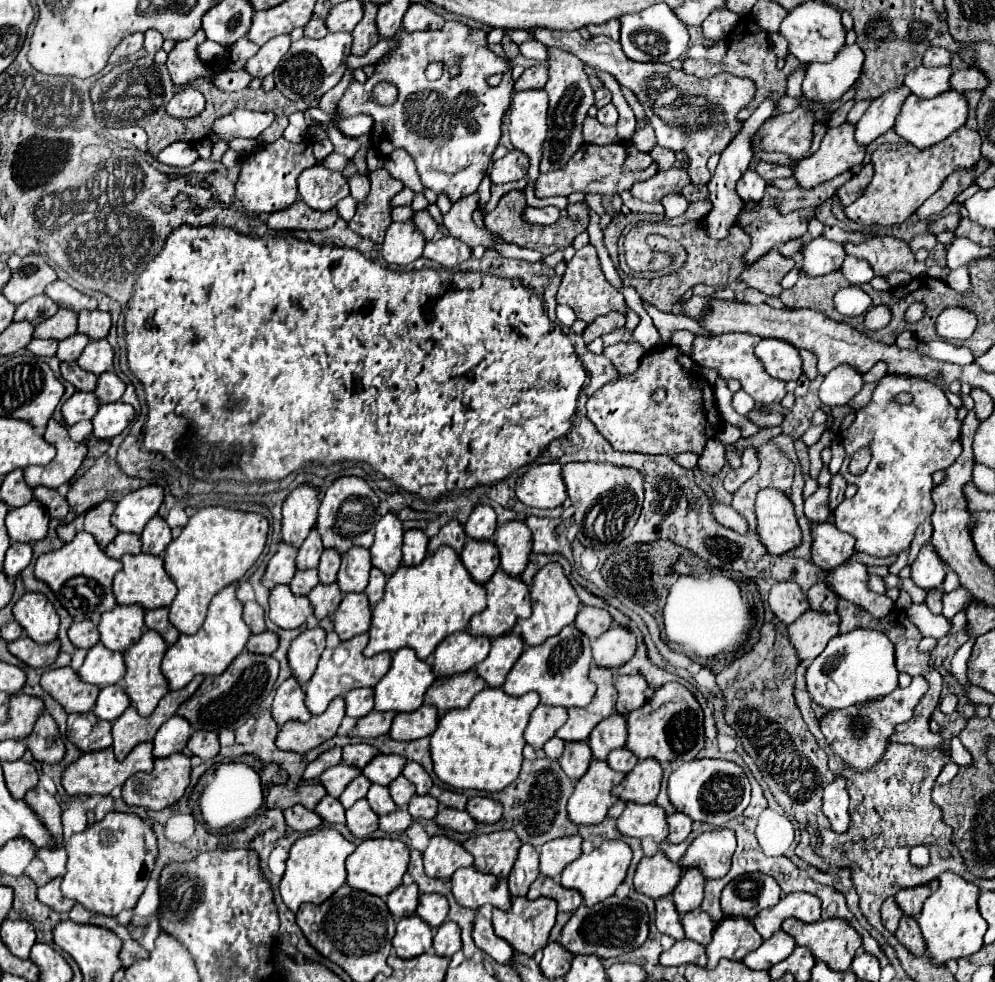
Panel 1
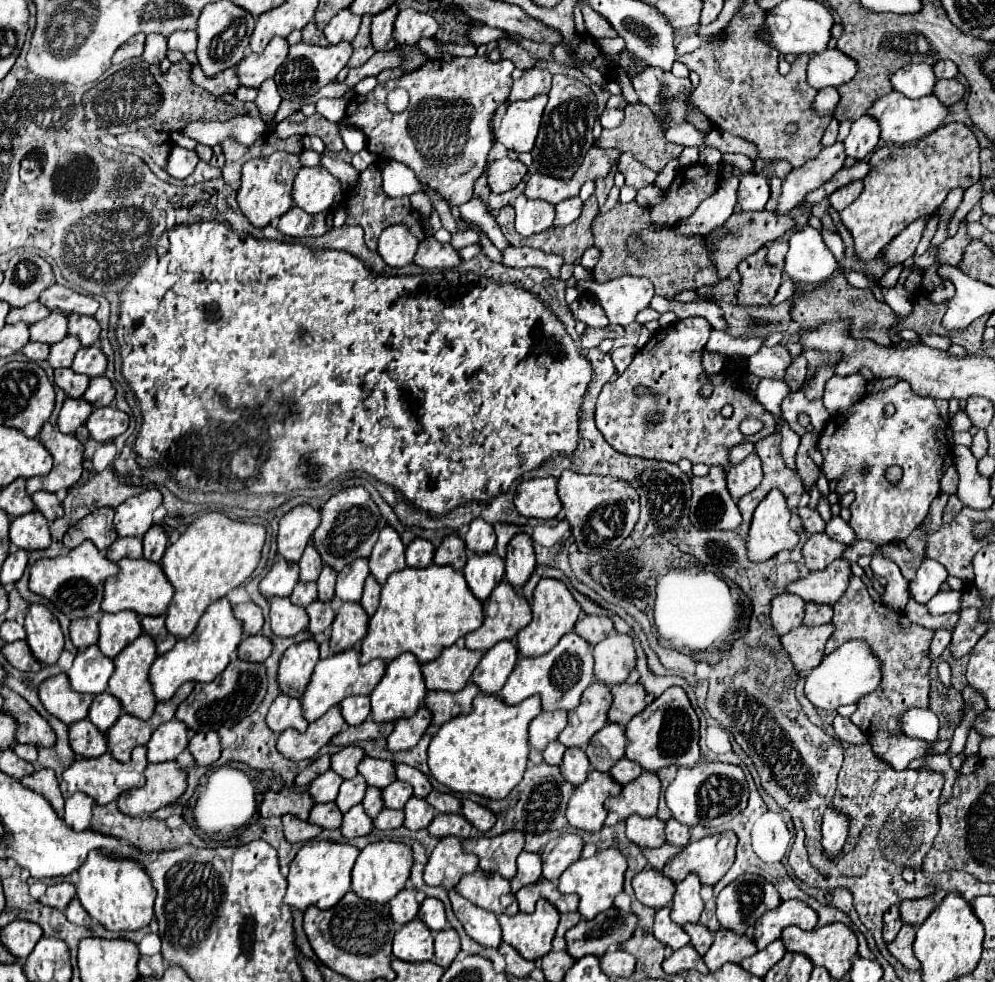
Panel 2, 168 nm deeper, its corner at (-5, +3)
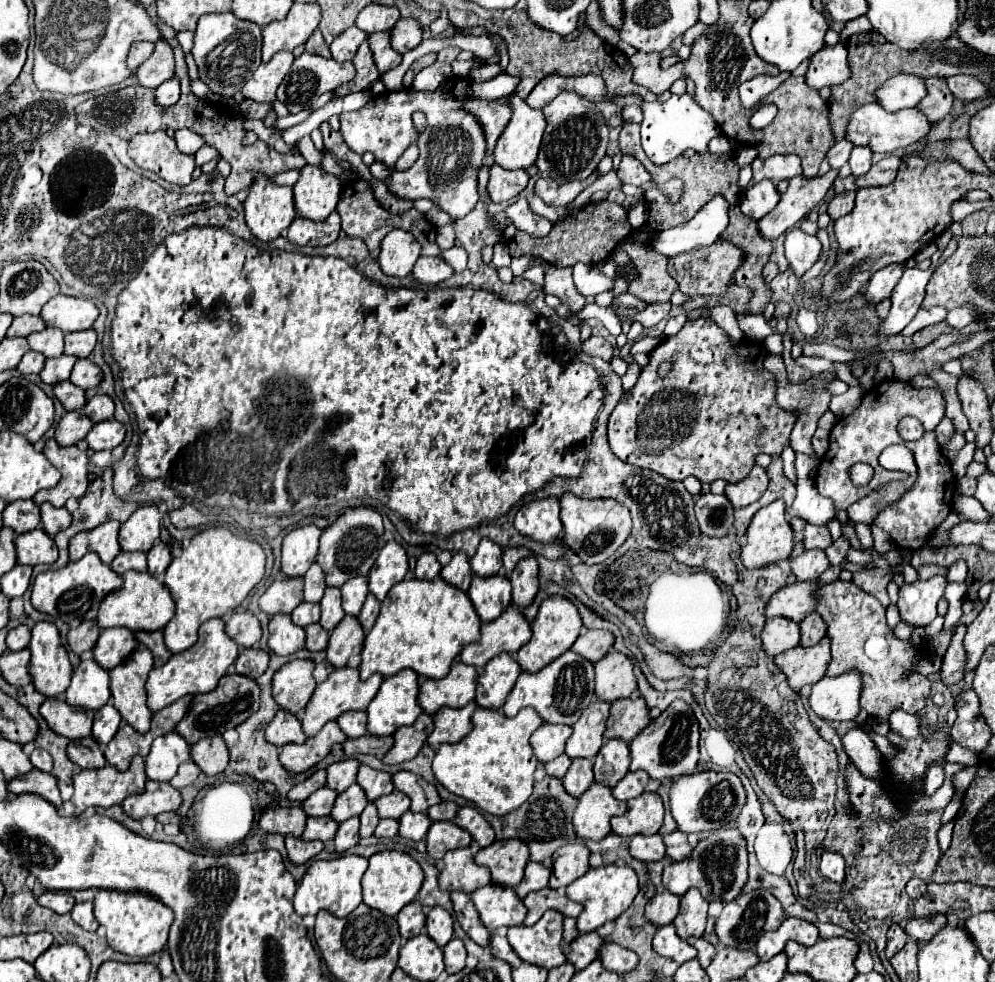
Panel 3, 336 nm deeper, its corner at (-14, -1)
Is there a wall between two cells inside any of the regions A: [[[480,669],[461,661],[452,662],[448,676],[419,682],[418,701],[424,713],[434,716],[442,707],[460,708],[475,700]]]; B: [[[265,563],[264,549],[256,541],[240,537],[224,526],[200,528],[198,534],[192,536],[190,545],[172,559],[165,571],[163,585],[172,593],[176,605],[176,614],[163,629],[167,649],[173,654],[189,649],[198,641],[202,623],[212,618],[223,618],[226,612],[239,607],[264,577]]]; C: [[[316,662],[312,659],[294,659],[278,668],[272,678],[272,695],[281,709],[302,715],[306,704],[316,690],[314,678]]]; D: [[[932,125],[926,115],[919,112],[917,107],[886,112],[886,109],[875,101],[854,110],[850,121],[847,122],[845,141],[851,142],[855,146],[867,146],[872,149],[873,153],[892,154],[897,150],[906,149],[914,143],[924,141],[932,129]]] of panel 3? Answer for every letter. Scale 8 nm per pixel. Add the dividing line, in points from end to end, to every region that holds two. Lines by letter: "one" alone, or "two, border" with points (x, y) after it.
A: one
B: one
C: one
D: one

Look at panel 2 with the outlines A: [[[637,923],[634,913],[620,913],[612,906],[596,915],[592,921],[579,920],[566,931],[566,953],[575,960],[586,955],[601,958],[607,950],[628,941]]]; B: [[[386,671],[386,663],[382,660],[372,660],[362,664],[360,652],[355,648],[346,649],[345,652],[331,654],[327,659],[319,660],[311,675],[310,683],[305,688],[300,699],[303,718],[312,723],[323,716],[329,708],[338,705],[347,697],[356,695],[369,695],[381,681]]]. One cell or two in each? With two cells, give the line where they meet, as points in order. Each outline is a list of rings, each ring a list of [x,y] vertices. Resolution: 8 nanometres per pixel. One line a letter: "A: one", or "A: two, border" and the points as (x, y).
A: one
B: one

